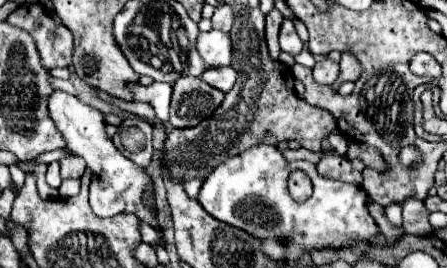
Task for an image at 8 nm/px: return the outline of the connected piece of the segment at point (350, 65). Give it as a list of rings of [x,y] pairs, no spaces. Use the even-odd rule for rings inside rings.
[[[349,51],[341,53],[341,75],[333,87],[337,89],[343,81],[355,81],[359,73],[361,73],[361,61],[357,61],[357,57],[353,57],[353,53]]]

